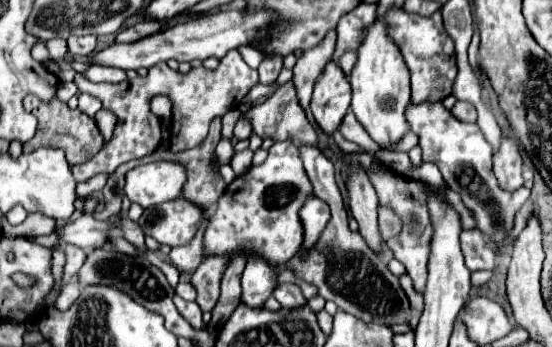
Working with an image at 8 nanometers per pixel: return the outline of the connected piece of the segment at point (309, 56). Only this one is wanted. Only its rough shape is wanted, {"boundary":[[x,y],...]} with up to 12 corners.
{"boundary":[[337,33],[305,51],[293,67],[299,105],[309,111],[313,85],[335,51]]}

